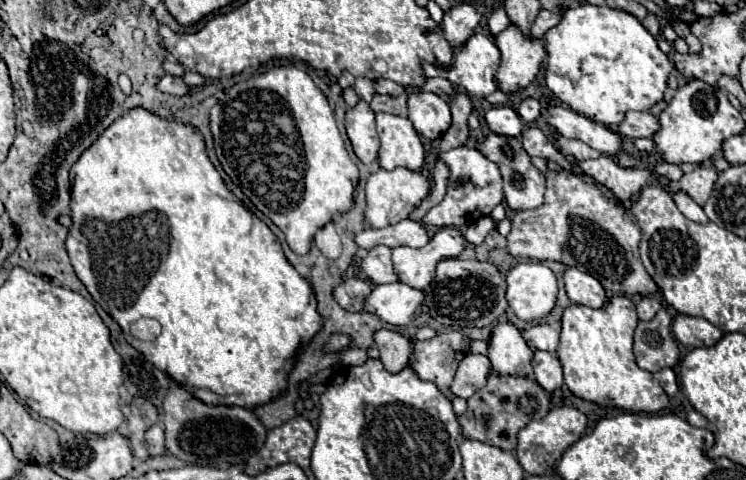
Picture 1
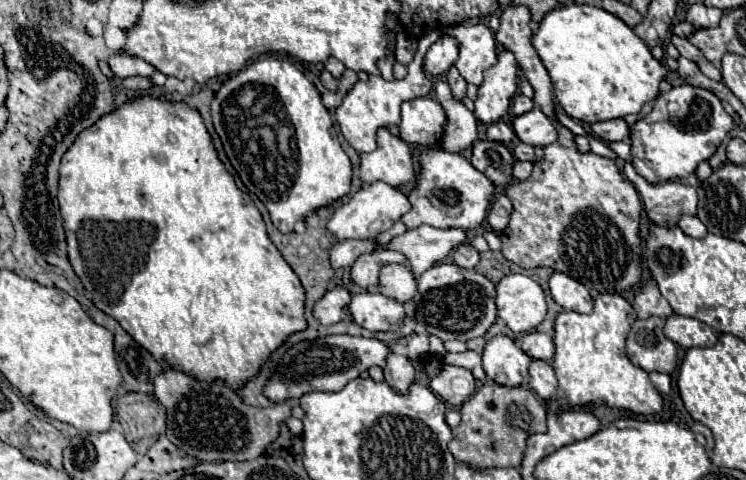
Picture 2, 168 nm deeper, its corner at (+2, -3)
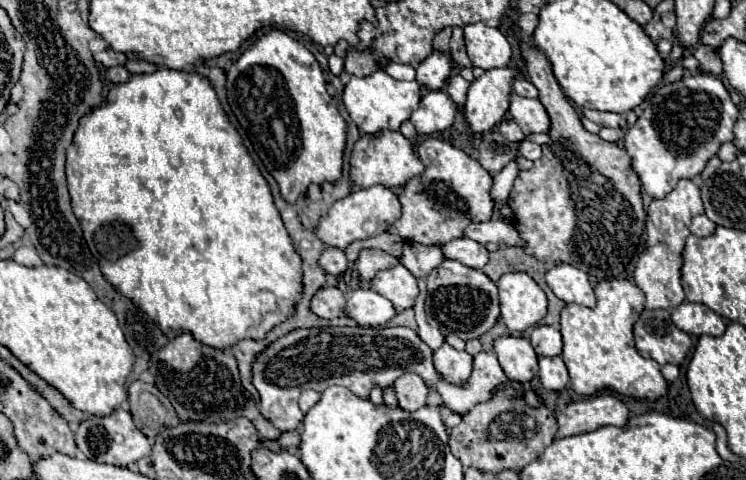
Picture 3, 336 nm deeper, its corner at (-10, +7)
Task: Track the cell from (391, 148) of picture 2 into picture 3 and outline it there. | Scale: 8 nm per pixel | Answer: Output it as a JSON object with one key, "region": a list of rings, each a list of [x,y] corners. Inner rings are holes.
{"region":[[[382,130],[378,134],[362,134],[356,140],[354,150],[350,154],[348,178],[352,184],[362,188],[370,188],[376,184],[382,184],[386,188],[398,188],[398,186],[404,186],[410,178],[420,176],[422,172],[424,172],[424,164],[416,156],[408,138],[404,138],[400,132]]]}

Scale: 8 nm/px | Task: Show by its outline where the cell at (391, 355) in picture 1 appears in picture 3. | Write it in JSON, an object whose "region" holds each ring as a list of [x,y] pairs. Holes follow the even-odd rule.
{"region":[[[404,374],[404,378],[396,380],[396,398],[402,410],[414,412],[426,406],[428,388],[424,386],[422,378],[416,378],[416,374]]]}

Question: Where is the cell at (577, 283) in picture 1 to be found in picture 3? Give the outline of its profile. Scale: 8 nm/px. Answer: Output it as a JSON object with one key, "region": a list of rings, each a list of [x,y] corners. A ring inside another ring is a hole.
{"region":[[[556,264],[552,270],[548,270],[546,284],[554,292],[554,296],[564,300],[566,304],[582,304],[588,308],[596,306],[596,298],[588,274],[576,270],[570,264]]]}

